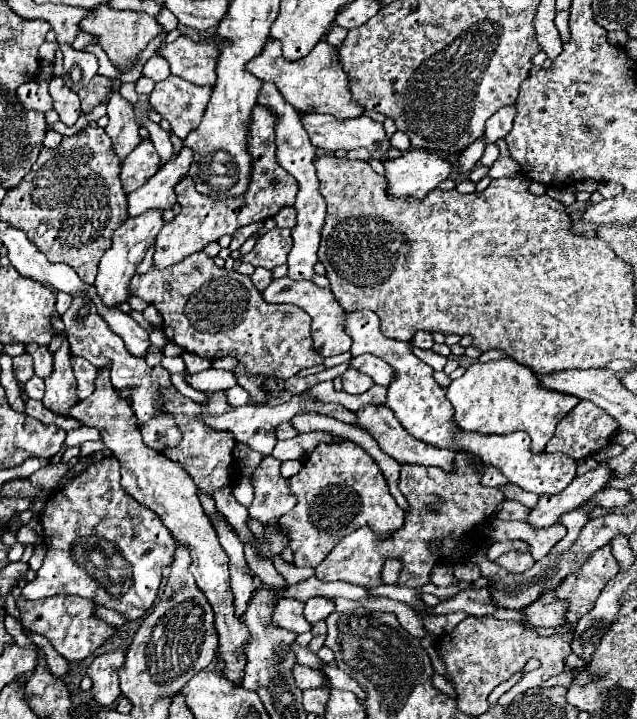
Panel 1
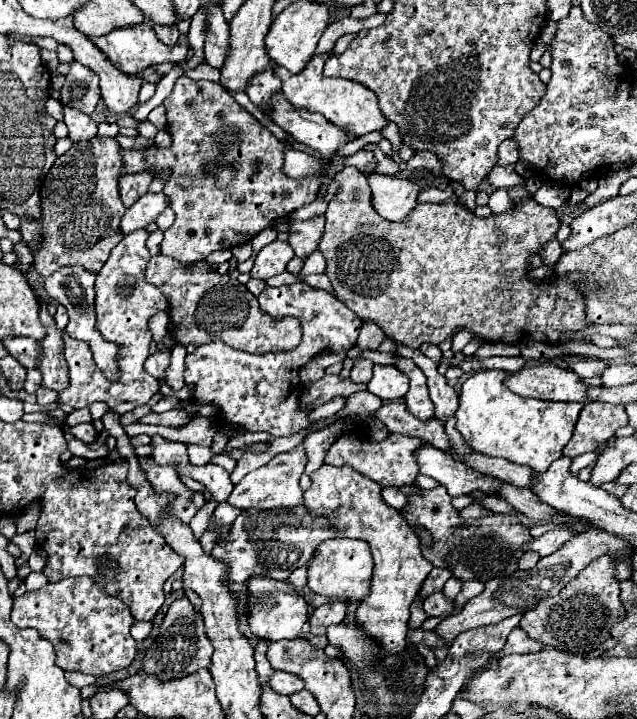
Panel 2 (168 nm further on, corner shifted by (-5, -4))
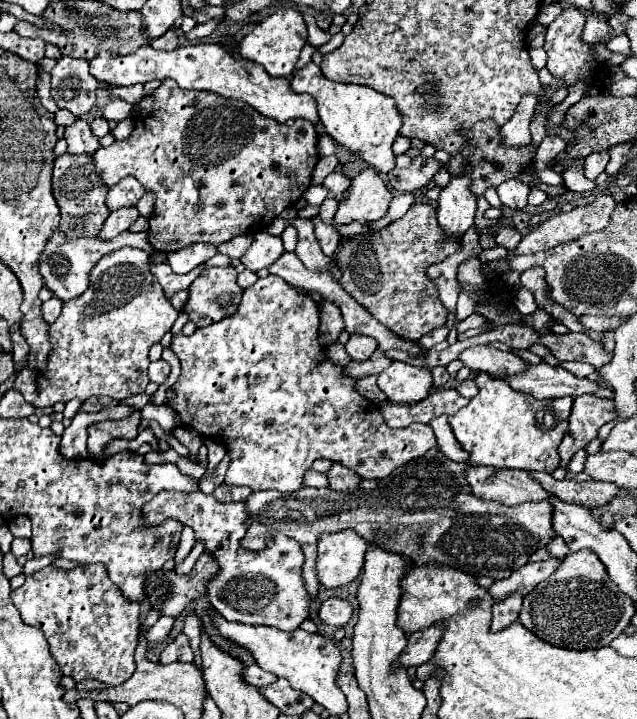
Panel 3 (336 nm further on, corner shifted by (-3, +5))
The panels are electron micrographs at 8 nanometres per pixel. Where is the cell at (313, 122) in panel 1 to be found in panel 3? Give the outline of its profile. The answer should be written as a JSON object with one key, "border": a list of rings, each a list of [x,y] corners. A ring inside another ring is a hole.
{"border":[[[198,43],[188,47],[178,47],[174,51],[158,51],[150,45],[140,47],[140,51],[134,51],[132,55],[112,55],[110,51],[100,51],[90,63],[90,75],[98,79],[100,83],[108,83],[110,87],[126,87],[134,83],[146,83],[152,79],[174,79],[180,89],[198,89],[198,91],[212,91],[216,95],[228,97],[228,99],[240,99],[254,109],[258,109],[262,115],[276,119],[278,123],[284,123],[288,119],[308,119],[312,123],[318,121],[316,103],[310,95],[294,93],[290,89],[290,79],[276,79],[270,77],[260,65],[256,63],[240,63],[240,59],[232,59],[228,55],[228,49],[216,45],[216,43]]]}

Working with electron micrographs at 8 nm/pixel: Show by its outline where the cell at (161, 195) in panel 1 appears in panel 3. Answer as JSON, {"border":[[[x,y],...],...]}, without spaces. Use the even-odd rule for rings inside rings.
{"border":[[[124,207],[124,209],[116,209],[110,213],[110,217],[104,221],[104,227],[100,229],[98,239],[112,239],[118,233],[126,231],[134,221],[138,219],[138,209],[136,207]]]}

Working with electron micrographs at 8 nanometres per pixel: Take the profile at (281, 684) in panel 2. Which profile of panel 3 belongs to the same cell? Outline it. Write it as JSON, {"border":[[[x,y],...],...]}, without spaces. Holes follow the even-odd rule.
{"border":[[[254,663],[254,665],[244,667],[244,671],[242,671],[242,679],[246,679],[246,683],[248,683],[248,685],[264,687],[264,685],[274,683],[274,681],[276,681],[276,675],[268,673],[268,671],[262,671],[262,669]]]}

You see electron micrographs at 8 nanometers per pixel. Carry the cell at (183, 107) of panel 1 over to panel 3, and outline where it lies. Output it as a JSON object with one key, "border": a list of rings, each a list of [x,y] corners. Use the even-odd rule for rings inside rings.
{"border":[[[164,79],[162,85],[152,93],[142,97],[138,103],[138,111],[132,115],[134,129],[132,135],[126,141],[116,141],[110,147],[100,147],[94,153],[94,167],[96,175],[100,175],[100,181],[110,189],[114,187],[120,179],[124,177],[136,177],[146,191],[154,193],[154,211],[148,217],[148,241],[156,251],[170,253],[184,249],[194,243],[210,243],[210,245],[220,245],[230,241],[236,235],[254,235],[258,231],[264,231],[284,209],[296,205],[296,201],[304,195],[304,191],[310,187],[310,175],[314,171],[314,137],[318,141],[318,135],[314,135],[314,125],[308,123],[306,119],[292,119],[292,123],[276,123],[274,119],[264,119],[258,111],[252,111],[246,103],[236,103],[236,99],[224,99],[220,95],[212,95],[210,91],[184,91],[172,83],[172,79]]]}

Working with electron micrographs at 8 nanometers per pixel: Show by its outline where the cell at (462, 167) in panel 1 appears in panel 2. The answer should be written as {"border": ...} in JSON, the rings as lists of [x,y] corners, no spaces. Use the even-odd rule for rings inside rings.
{"border":[[[452,180],[452,182],[450,182],[450,188],[446,188],[446,190],[426,188],[426,190],[422,190],[422,194],[420,194],[420,202],[446,202],[448,198],[452,198],[454,188],[458,188],[458,186],[462,186],[462,182]]]}

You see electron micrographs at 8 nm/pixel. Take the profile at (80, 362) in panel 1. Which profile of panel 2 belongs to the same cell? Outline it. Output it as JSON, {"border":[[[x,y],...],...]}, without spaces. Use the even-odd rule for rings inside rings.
{"border":[[[144,228],[126,234],[112,248],[110,258],[96,276],[96,320],[98,320],[96,328],[102,332],[106,340],[120,344],[118,364],[122,370],[122,378],[118,382],[106,380],[100,368],[96,368],[90,348],[80,340],[74,340],[68,334],[64,334],[64,344],[66,344],[64,356],[70,368],[70,386],[60,392],[62,404],[68,404],[72,408],[84,408],[90,402],[102,400],[116,414],[126,414],[138,406],[144,406],[158,392],[158,380],[154,380],[154,376],[144,372],[142,364],[150,354],[148,348],[152,340],[152,334],[148,332],[148,318],[160,310],[166,310],[168,300],[160,290],[148,286],[148,282],[144,280],[144,270],[150,260],[150,252],[146,248],[148,236],[150,232]]]}

